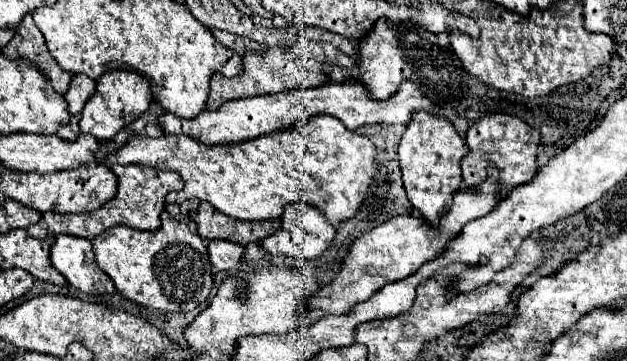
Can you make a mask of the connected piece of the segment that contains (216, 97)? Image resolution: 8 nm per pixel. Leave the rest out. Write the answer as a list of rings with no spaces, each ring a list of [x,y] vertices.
[[[322,41],[314,43],[298,43],[298,45],[288,45],[288,47],[274,47],[266,49],[266,53],[244,53],[244,71],[238,77],[224,77],[222,73],[212,75],[212,91],[208,97],[208,111],[216,111],[222,103],[230,99],[242,99],[242,97],[256,97],[256,95],[268,95],[268,93],[280,93],[288,89],[308,89],[308,87],[318,87],[324,85],[328,79],[322,71],[324,63],[330,65],[340,65],[340,67],[350,67],[352,57],[342,53],[336,45],[324,45]]]

